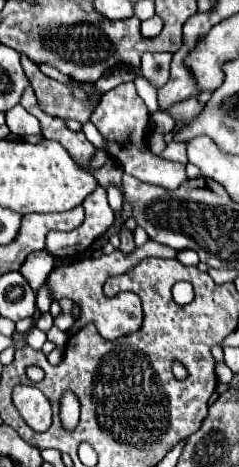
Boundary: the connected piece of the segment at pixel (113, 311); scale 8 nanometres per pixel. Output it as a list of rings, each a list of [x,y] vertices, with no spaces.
[[[149,240],[145,246],[137,248],[131,256],[125,256],[121,254],[119,250],[115,250],[113,254],[105,256],[101,254],[99,258],[95,256],[87,256],[83,260],[77,260],[77,262],[71,262],[71,264],[61,264],[57,268],[53,268],[53,272],[49,274],[47,278],[47,288],[49,288],[49,294],[55,302],[59,302],[61,298],[69,298],[73,300],[81,314],[79,314],[79,330],[85,328],[85,324],[95,324],[97,326],[97,332],[105,338],[105,340],[115,340],[115,338],[121,338],[121,336],[127,336],[131,332],[135,332],[141,322],[143,322],[143,312],[141,312],[141,300],[137,294],[131,291],[123,291],[118,293],[112,298],[108,298],[103,294],[103,284],[109,276],[117,276],[117,274],[123,274],[127,272],[129,268],[133,268],[135,262],[143,260],[143,258],[149,258],[149,256],[159,256],[159,258],[175,258],[177,256],[177,250],[169,248],[169,246],[161,246],[159,242],[153,242]]]

